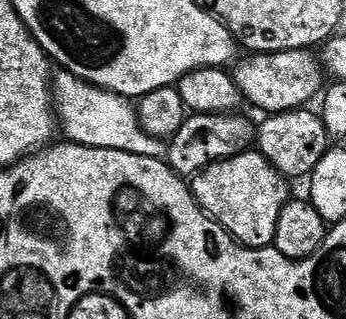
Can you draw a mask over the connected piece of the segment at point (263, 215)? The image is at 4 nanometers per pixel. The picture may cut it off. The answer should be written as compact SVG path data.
M247 151L198 170L189 182L199 207L220 227L229 231L239 245L269 249L274 244L280 211L292 200L291 182L258 151Z

